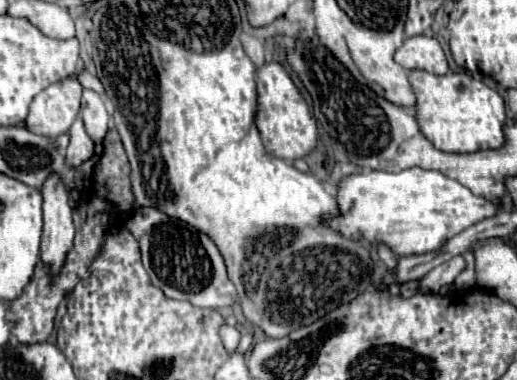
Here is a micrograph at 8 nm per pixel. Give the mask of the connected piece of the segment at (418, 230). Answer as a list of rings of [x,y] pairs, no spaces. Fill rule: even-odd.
[[[419,167],[399,173],[369,171],[349,175],[339,185],[337,201],[341,213],[331,227],[339,227],[339,231],[351,239],[365,237],[373,247],[383,241],[397,255],[439,249],[463,229],[495,217],[501,211],[497,201],[473,195],[465,185],[449,179],[441,171],[423,171]]]

